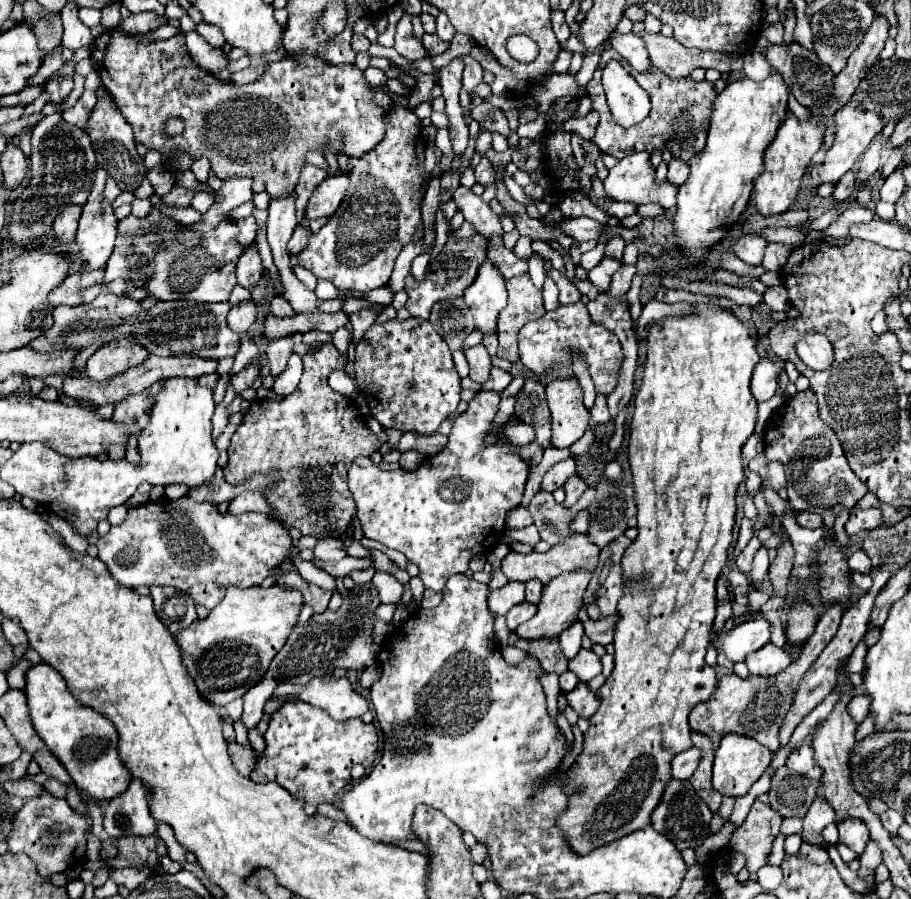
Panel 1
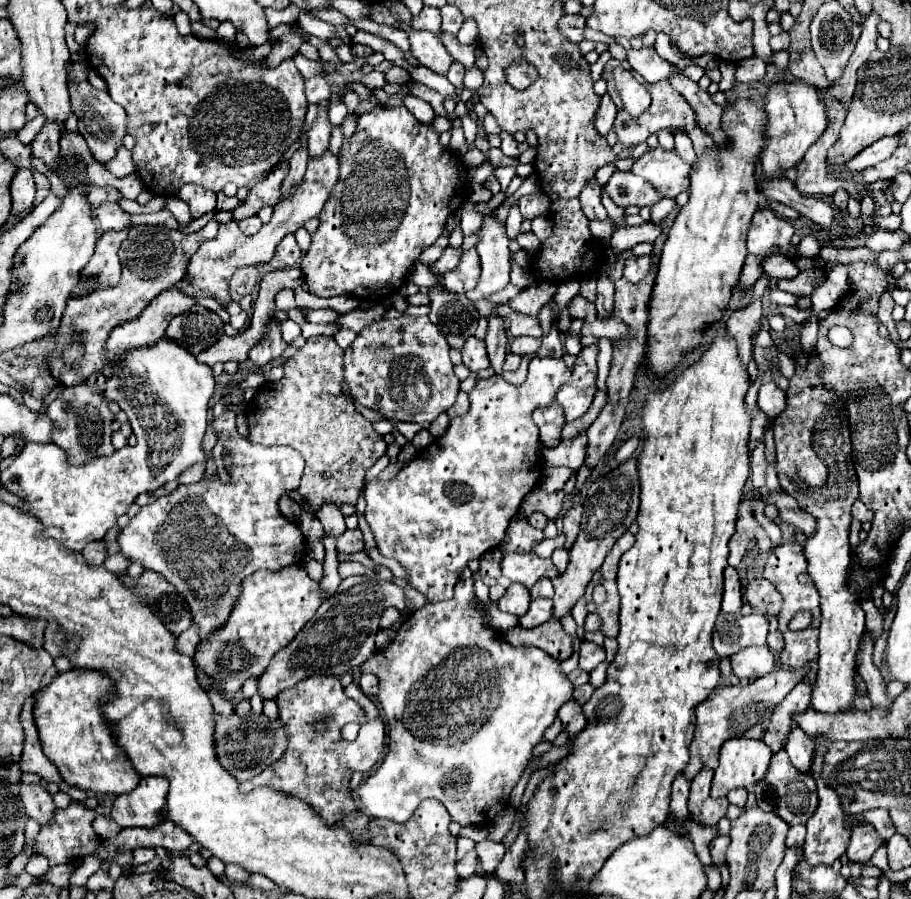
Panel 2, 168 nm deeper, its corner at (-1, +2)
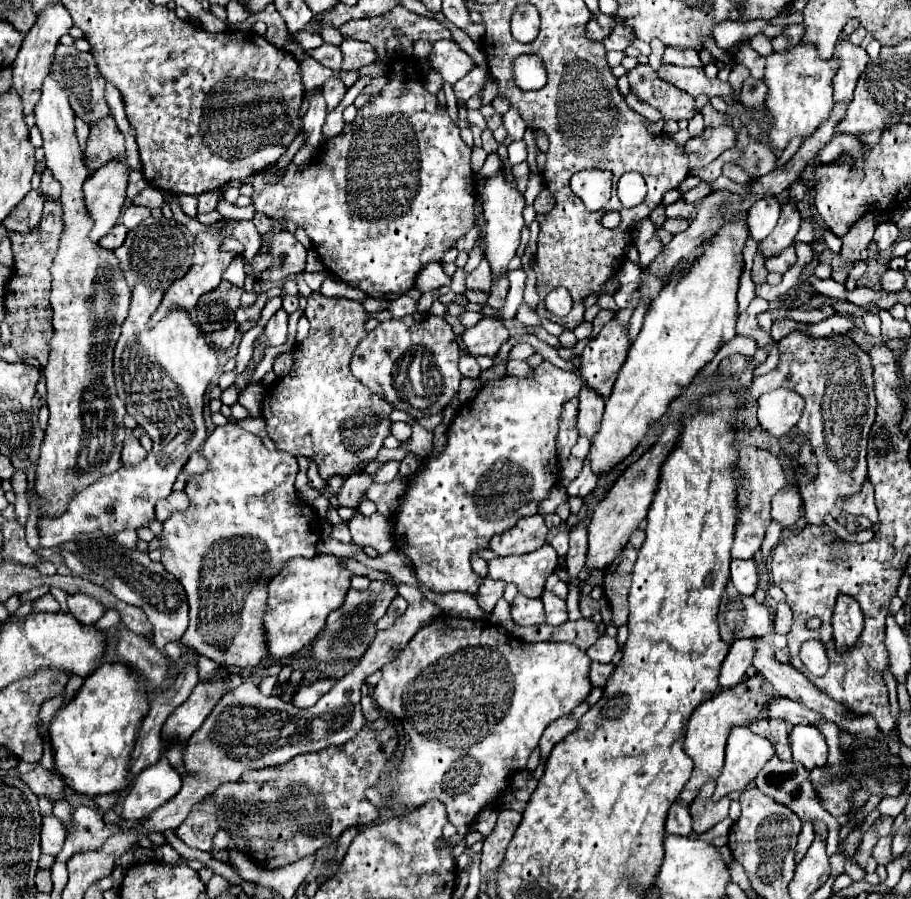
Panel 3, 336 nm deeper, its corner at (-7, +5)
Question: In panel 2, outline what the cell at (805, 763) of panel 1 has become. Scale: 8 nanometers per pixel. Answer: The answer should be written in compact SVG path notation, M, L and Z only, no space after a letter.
M800 727L792 729L792 733L790 733L788 743L786 743L784 749L790 755L792 765L798 771L808 773L808 767L812 765L812 739L808 735L804 735L804 731Z

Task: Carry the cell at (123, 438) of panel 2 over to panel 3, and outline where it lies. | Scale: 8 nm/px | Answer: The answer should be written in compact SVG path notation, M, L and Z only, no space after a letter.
M128 436L122 448L122 462L124 464L138 464L138 460L146 458L146 450L142 448L142 444L138 442L138 438Z

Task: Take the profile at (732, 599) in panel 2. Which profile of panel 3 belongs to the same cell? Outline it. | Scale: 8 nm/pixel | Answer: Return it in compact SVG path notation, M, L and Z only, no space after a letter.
M732 560L732 582L742 596L752 596L758 586L758 570L754 560Z

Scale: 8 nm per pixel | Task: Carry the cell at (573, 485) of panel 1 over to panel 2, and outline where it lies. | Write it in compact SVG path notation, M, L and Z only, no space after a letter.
M576 503L564 515L564 535L566 535L564 549L566 551L572 549L572 543L576 541L576 535L580 533L580 517L582 517L582 507Z

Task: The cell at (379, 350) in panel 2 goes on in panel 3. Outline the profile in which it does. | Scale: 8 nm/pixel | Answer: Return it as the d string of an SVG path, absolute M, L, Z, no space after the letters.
M420 312L400 320L380 322L356 346L350 370L358 382L416 420L440 414L458 394L462 380L458 370L458 344L452 326L440 316Z

